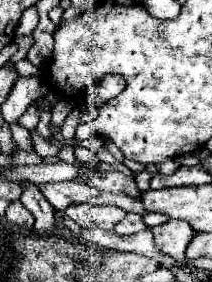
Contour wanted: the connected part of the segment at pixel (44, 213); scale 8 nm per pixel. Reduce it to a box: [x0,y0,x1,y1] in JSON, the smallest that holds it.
[19,180,53,234]

